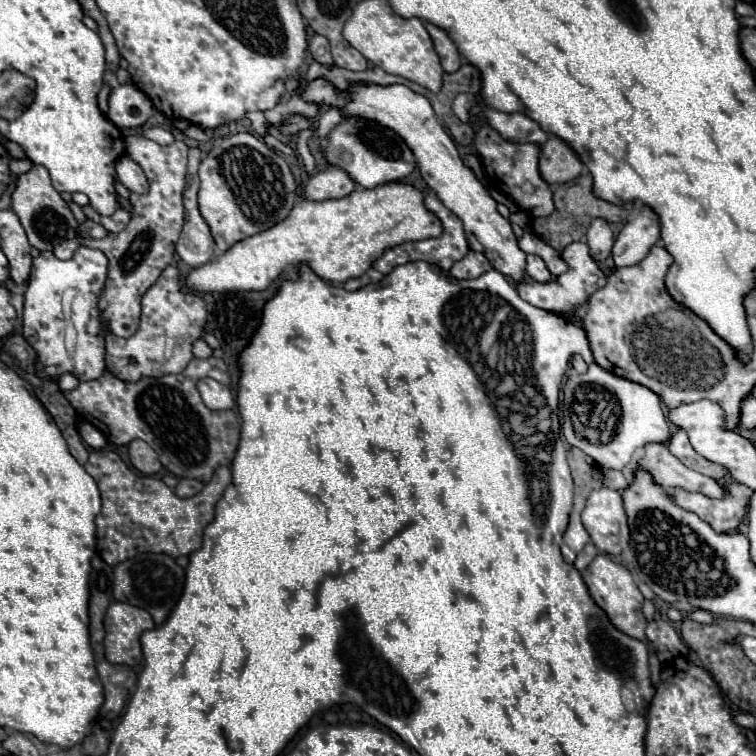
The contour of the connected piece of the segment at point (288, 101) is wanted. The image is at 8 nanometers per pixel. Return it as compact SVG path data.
M283 93L283 97L279 99L279 103L277 103L273 109L265 111L265 117L267 117L267 123L277 125L277 123L281 123L287 115L295 115L295 113L307 115L307 117L315 119L317 113L319 113L319 105L305 103L303 99L299 99L297 93Z

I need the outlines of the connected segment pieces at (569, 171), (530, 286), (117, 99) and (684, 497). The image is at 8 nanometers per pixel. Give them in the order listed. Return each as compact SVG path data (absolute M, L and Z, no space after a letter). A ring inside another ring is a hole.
M551 135L547 143L541 147L539 171L547 183L567 183L581 175L583 163L569 143Z
M575 241L571 245L565 247L565 253L561 253L561 257L567 261L569 265L569 271L555 277L553 281L549 283L519 283L517 285L517 291L519 295L529 301L531 305L539 307L539 309L545 309L545 311L553 311L553 313L559 313L559 315L573 315L587 299L593 291L601 289L605 283L607 283L607 277L603 275L603 271L599 269L597 261L591 257L589 253L589 245L585 241Z
M133 83L119 85L109 95L107 117L121 129L141 127L153 113L155 113L155 107L151 99Z
M733 483L731 487L725 489L727 489L725 499L709 499L701 493L687 493L681 489L673 489L671 495L679 507L697 513L715 531L733 531L739 527L745 515L745 505L749 503L753 491L739 483Z

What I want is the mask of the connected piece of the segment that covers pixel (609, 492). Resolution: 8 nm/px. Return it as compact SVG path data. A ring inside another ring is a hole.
M609 487L591 491L581 519L591 535L591 541L601 553L621 555L621 551L627 549L629 525L619 491Z

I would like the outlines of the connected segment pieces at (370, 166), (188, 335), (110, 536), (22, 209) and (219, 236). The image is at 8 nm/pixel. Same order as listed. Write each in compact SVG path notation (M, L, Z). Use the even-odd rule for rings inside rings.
M345 117L329 133L323 155L331 165L349 171L349 175L353 175L353 181L363 187L377 187L383 183L401 181L415 169L415 157L411 149L395 131L381 127L375 121L365 121L355 117Z
M169 265L155 285L149 287L149 291L143 295L141 301L141 325L133 337L115 337L107 335L107 369L117 379L135 383L143 377L163 377L169 373L181 373L187 363L193 359L191 345L203 335L203 327L207 321L205 301L193 293L187 291L181 285L181 271L173 265Z
M91 449L85 471L95 479L103 509L97 517L97 553L107 565L117 565L137 553L191 555L201 547L203 529L213 521L215 503L231 483L229 467L219 467L213 479L193 497L177 497L161 479L133 473L113 451Z
M31 163L31 169L27 173L21 173L17 177L15 189L11 193L11 209L15 211L15 215L19 217L27 239L33 247L37 247L39 251L53 251L55 245L63 243L63 241L71 241L75 237L83 237L83 239L103 239L109 231L87 219L83 223L79 223L73 215L73 211L69 209L69 205L61 199L61 195L55 191L55 187L51 185L51 177L49 171L43 165ZM85 229L85 233L83 233Z
M253 133L223 137L199 165L199 211L207 221L219 251L281 223L295 205L295 179L285 159Z

